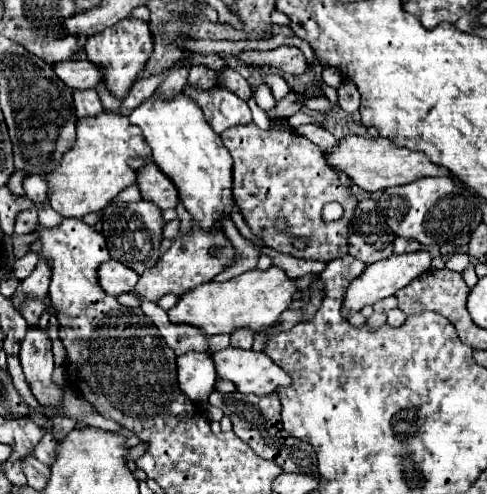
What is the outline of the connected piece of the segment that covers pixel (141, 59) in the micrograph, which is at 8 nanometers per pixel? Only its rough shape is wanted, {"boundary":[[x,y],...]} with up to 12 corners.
{"boundary":[[122,19],[84,43],[106,85],[126,97],[152,53],[142,19]]}

